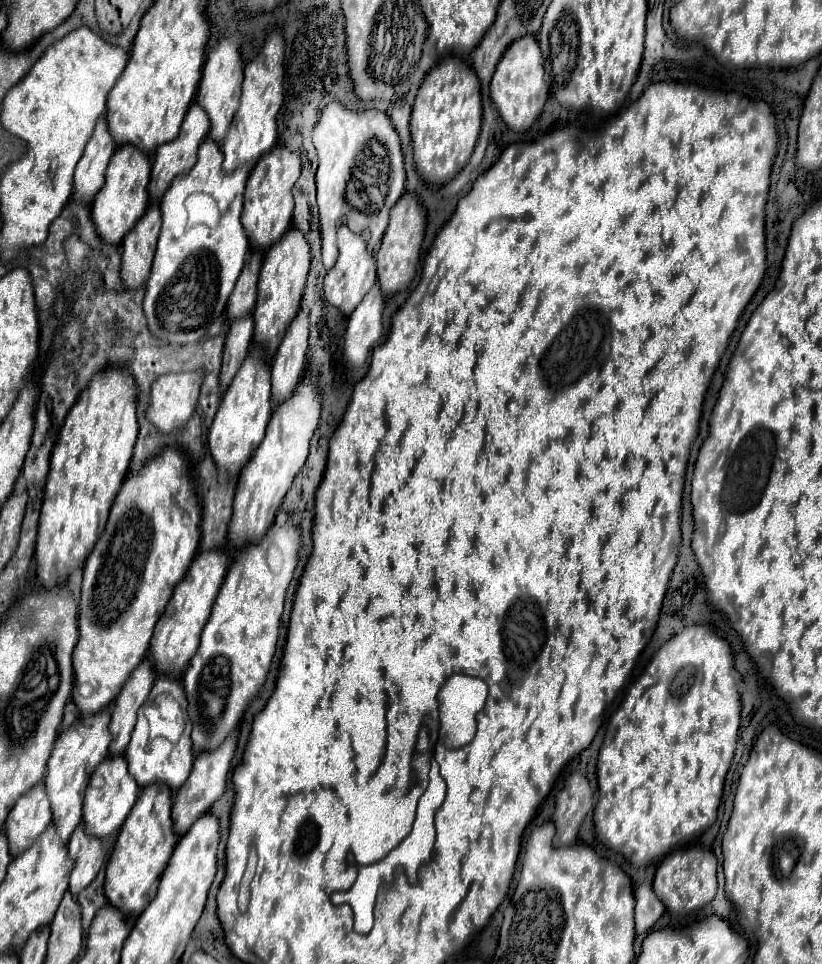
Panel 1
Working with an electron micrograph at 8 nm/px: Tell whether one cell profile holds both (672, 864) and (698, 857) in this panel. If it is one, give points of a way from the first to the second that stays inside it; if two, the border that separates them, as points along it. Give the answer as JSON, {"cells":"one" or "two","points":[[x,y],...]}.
{"cells":"one","points":[[676,864]]}

